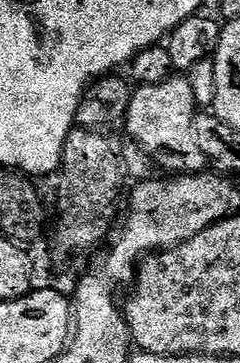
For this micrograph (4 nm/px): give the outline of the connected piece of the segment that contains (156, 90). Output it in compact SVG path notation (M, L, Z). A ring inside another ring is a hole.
M170 75L153 85L138 84L133 89L129 104L127 126L129 133L145 149L153 152L157 165L169 175L200 173L206 168L207 158L195 131L199 106L188 76Z

